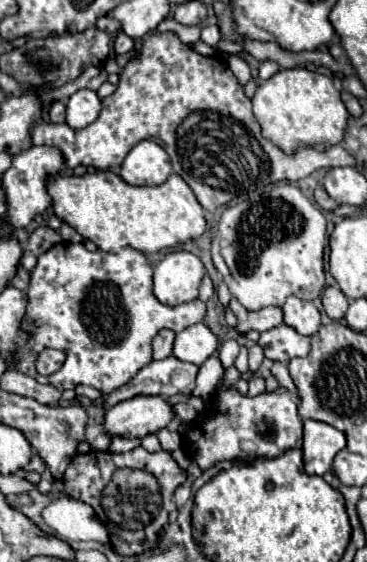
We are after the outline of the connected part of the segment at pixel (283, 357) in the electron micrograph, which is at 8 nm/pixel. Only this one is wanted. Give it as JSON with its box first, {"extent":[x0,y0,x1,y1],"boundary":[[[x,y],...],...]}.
{"extent":[257,325,311,363],"boundary":[[[277,325],[275,329],[265,331],[257,343],[263,347],[267,359],[283,363],[287,363],[293,357],[305,357],[311,349],[309,337],[299,335],[289,325]]]}

